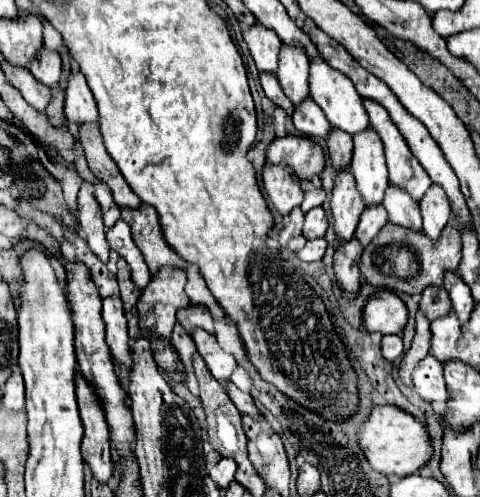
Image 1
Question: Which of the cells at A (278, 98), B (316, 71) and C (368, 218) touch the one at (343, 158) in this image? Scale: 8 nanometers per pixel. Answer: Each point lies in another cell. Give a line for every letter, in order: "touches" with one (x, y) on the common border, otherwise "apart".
A: apart
B: touches (343, 130)
C: apart

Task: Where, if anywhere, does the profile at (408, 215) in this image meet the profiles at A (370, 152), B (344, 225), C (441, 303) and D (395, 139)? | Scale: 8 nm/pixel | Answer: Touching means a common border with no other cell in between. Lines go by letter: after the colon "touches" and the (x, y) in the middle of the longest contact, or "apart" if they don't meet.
A: touches (384, 193)
B: apart
C: apart
D: touches (405, 191)

